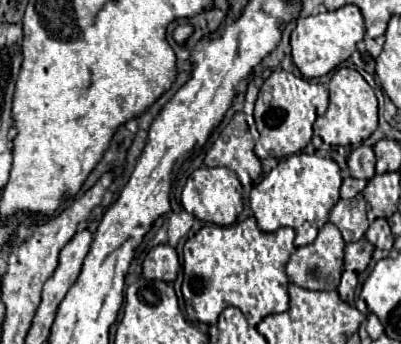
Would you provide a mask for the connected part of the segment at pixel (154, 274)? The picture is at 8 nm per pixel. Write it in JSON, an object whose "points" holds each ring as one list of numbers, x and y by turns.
{"points":[[159,244,151,248,143,260,143,276,147,280,173,282,179,272,177,252,169,244]]}

